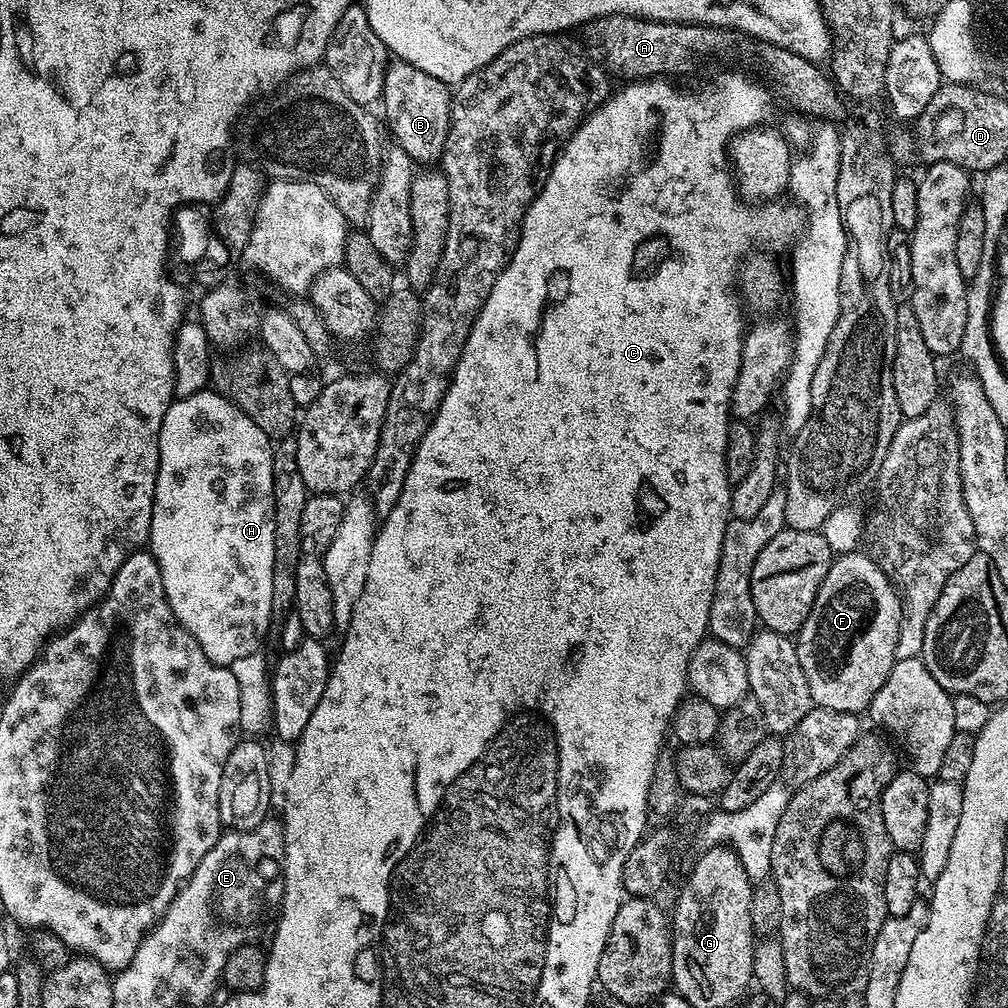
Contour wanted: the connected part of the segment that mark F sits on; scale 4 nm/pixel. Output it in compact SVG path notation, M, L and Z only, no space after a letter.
M860 550L837 555L814 598L814 606L806 622L794 640L813 705L857 714L863 713L863 708L864 711L871 709L874 694L882 690L882 682L886 682L897 662L894 646L898 646L899 621L900 598L888 581L888 575L876 565L875 560Z

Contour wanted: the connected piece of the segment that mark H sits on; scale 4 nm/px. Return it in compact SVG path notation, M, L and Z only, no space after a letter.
M215 390L195 392L189 396L173 399L172 405L162 418L160 431L160 461L156 493L152 499L152 525L148 535L148 544L152 557L162 570L162 586L170 602L172 619L183 626L202 646L210 662L231 666L235 659L260 652L260 643L268 632L268 623L274 617L272 595L274 594L274 466L272 465L273 441L238 410L238 406L227 400Z

